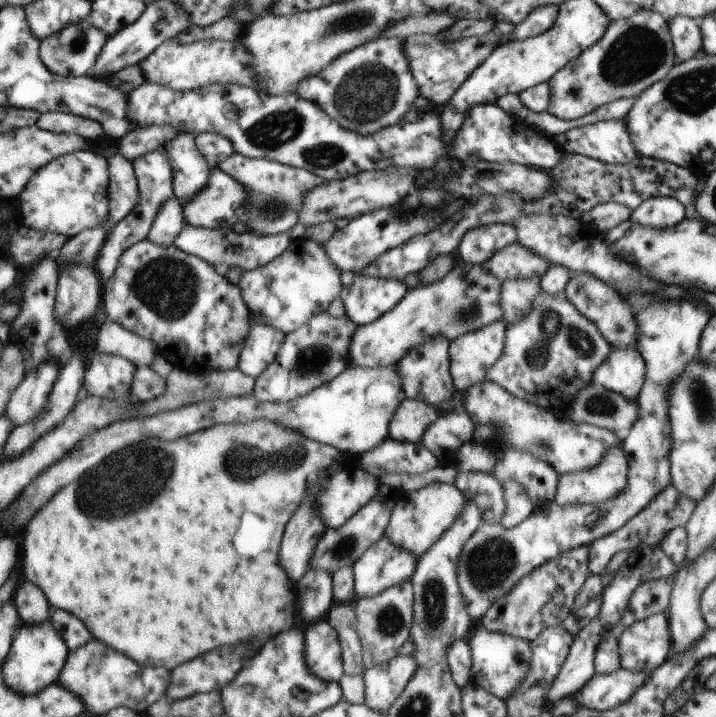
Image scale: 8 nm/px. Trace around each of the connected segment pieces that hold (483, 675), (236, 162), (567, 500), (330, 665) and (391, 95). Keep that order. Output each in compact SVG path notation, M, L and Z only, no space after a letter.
M484 627L472 632L467 640L472 650L472 674L470 674L469 684L480 686L486 692L507 701L512 694L516 694L516 690L520 690L520 684L524 682L530 670L531 642L512 635L492 632Z
M236 152L216 167L226 174L232 175L246 188L244 200L244 220L240 220L254 236L278 236L289 234L300 222L300 210L304 208L304 198L315 186L324 184L324 178L312 174L311 171L284 166L276 161L251 159Z
M612 446L608 448L608 453L604 454L602 462L590 470L580 470L572 474L558 474L558 486L556 486L556 494L554 501L560 506L564 505L586 505L598 504L618 496L624 486L627 486L628 470L630 465L627 462L627 456L620 446Z
M327 618L310 623L304 628L306 634L307 666L324 682L339 682L344 675L343 656L338 632L332 628Z
M400 36L371 40L344 53L318 78L300 82L296 95L315 102L324 114L329 114L340 126L358 132L360 136L376 134L386 126L404 121L406 112L421 96L408 58L404 56L404 37Z

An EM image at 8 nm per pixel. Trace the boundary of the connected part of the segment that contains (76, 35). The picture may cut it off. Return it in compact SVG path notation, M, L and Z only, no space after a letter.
M84 20L84 22L68 26L62 33L41 42L41 57L54 74L73 77L91 76L103 54L107 40L104 30L96 28L91 20Z

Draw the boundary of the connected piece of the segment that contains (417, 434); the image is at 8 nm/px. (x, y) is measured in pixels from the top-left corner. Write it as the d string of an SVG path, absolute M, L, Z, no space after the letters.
M407 396L391 418L388 439L418 445L426 429L440 416L440 410Z

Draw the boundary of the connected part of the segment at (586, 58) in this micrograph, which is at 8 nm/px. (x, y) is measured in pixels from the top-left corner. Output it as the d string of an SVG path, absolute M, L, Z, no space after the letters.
M639 10L630 18L610 21L606 32L592 46L551 75L547 111L562 119L582 118L616 100L640 96L666 77L675 65L670 23L656 11Z

